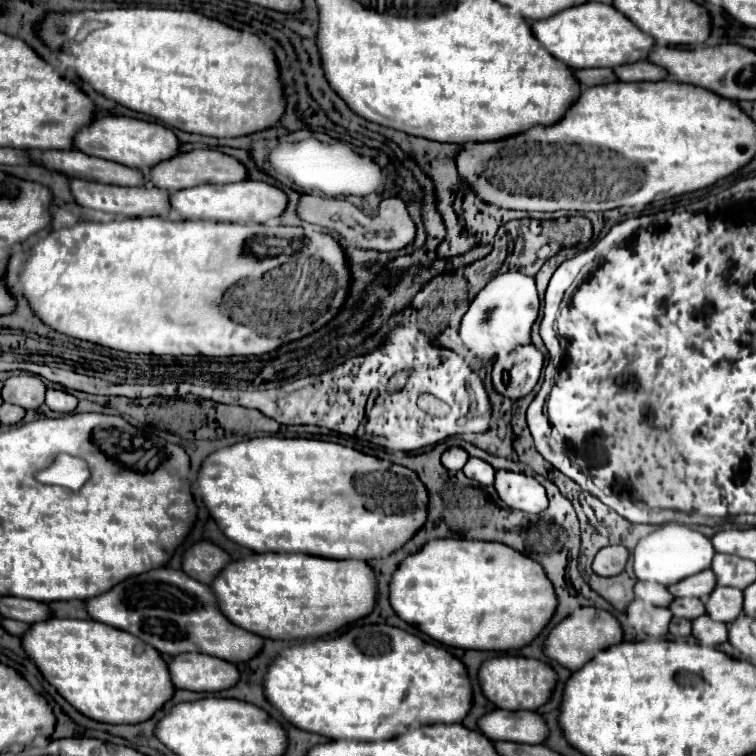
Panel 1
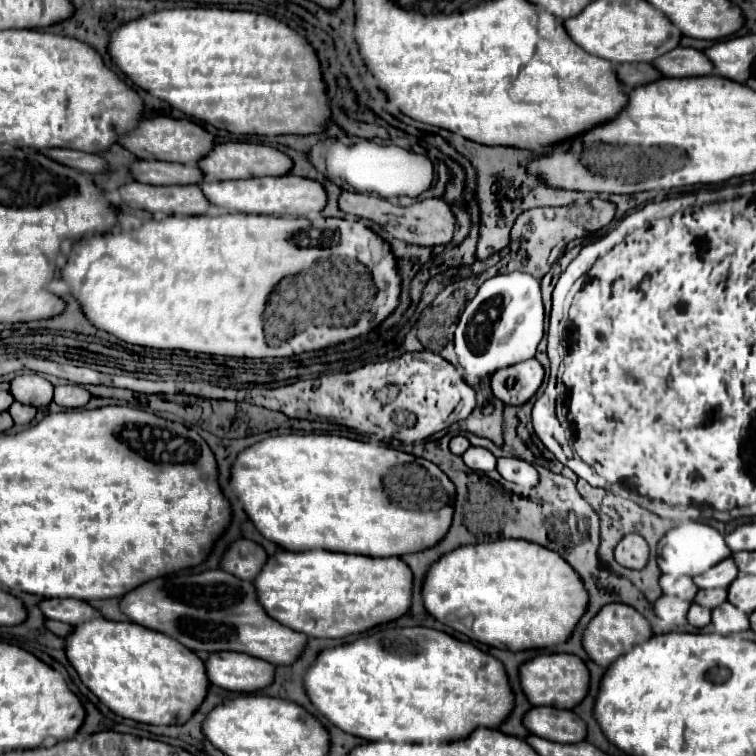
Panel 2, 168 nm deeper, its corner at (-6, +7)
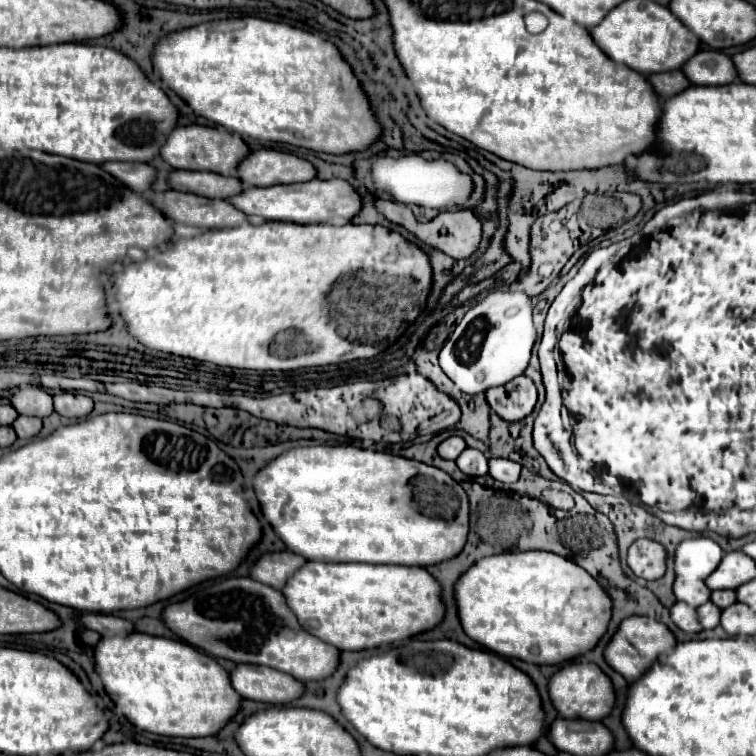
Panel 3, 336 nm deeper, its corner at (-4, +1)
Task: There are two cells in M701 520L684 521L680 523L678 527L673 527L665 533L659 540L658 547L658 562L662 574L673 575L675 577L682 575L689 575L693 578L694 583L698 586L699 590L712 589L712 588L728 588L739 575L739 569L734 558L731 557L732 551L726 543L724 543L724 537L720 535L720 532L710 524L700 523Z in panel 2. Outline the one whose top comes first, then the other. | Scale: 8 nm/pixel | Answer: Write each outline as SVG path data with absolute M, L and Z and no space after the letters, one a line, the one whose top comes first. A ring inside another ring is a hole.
M701 520L684 521L678 527L673 527L665 533L659 540L658 562L662 574L673 575L675 577L689 575L696 577L701 575L721 563L724 559L731 557L732 551L726 543L720 532L710 524L700 523Z
M728 557L717 563L708 571L693 577L694 583L699 590L712 588L728 588L739 575L739 569L733 557Z

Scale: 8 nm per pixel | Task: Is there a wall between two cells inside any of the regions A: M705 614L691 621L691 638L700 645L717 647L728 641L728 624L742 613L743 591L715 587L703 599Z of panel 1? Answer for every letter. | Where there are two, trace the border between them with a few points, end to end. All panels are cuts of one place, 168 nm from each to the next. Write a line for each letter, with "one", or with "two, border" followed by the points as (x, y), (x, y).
A: two, border (705, 613), (716, 620), (723, 621), (727, 625)

